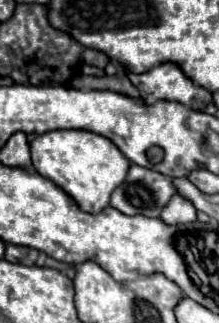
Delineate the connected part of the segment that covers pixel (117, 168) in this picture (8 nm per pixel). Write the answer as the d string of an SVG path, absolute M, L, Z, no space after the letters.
M52 130L42 136L38 134L30 142L30 152L34 170L62 188L80 210L90 214L96 214L110 204L108 198L112 190L124 182L130 168L130 162L108 138L88 130Z

